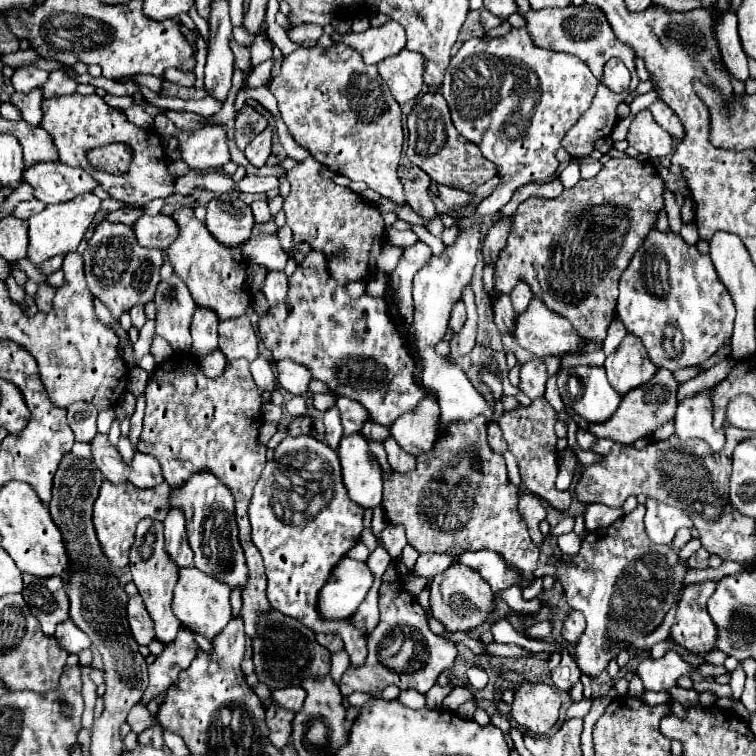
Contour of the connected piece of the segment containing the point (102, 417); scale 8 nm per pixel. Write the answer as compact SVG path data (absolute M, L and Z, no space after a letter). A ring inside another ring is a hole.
M111 409L101 411L99 417L97 417L97 429L99 429L99 433L109 433L111 423L113 423L113 413L111 413Z

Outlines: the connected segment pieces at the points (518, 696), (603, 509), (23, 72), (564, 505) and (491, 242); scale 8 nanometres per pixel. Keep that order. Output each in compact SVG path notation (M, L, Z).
M521 683L515 687L515 701L511 705L513 719L535 735L547 735L561 709L561 697L551 685L545 683Z
M591 503L587 507L587 511L585 511L585 527L587 527L587 531L595 531L595 529L611 525L619 517L623 517L621 507L609 507L609 505L603 505L603 503Z
M19 67L15 69L15 75L11 77L11 83L17 93L29 93L31 89L41 87L49 77L49 71L37 69L37 67Z
M543 397L535 399L529 407L519 405L513 411L505 411L499 419L499 427L503 431L503 437L505 437L507 445L509 445L509 451L517 459L523 487L529 489L533 495L545 499L557 511L565 511L565 509L569 509L569 505L573 501L573 495L571 495L571 491L559 491L555 487L555 479L557 479L555 423L557 423L557 411Z
M511 215L509 217L501 217L499 221L493 223L493 227L489 229L489 233L487 233L485 241L483 241L483 257L485 257L485 263L497 261L499 251L507 243L507 233L509 231L511 231Z

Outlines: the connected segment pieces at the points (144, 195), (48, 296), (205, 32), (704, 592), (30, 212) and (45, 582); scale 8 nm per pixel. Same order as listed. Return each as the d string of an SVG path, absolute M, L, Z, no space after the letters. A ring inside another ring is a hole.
M63 95L51 97L43 101L43 121L41 127L47 129L55 137L55 147L59 151L59 159L71 167L83 167L91 177L95 177L101 187L113 197L129 205L149 203L153 199L167 199L175 193L175 177L169 173L165 153L161 145L153 145L153 133L137 127L127 119L121 109L115 109L105 103L99 95ZM107 143L127 143L133 147L133 167L125 175L109 175L97 171L89 165L85 153L93 147L103 147Z
M43 283L39 285L39 291L35 295L35 303L39 307L39 311L49 311L51 305L53 305L53 297L55 297L55 287L51 287L49 283Z
M194 5L189 10L188 15L194 21L199 33L202 35L202 37L206 41L206 44L208 45L208 38L209 38L209 24L208 24L208 22L199 16L199 14L197 13L196 7Z
M717 581L687 585L679 605L671 637L695 655L705 655L715 649L715 623L707 613L707 599L715 591Z
M31 199L31 201L21 201L21 203L15 207L13 217L19 217L19 219L29 219L29 217L33 217L33 215L41 213L41 209L43 209L43 207L45 207L45 205L43 205L41 201L37 201L37 199Z
M23 575L23 597L41 623L43 633L53 635L61 621L69 619L69 597L65 593L65 583L61 577L37 579Z

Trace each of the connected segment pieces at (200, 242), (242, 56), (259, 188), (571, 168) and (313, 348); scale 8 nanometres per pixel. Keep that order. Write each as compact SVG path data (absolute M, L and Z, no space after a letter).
M183 207L173 213L173 219L179 225L177 241L167 249L167 259L173 265L173 271L183 277L191 295L199 307L211 307L221 321L239 317L247 311L251 303L249 283L247 283L247 269L249 263L243 257L241 245L235 249L227 249L227 245L219 245L215 237L209 235L209 229L193 215L191 207Z
M231 39L231 49L235 53L235 67L239 67L243 71L253 71L249 49L245 45L241 45L241 43L235 43L233 39Z
M245 177L237 183L239 191L245 193L267 193L271 189L279 189L279 179L277 177Z
M571 161L563 171L561 171L561 175L559 175L559 179L561 179L561 183L563 183L563 187L573 187L579 179L581 179L581 163L575 163L575 161Z
M311 251L297 271L289 277L289 299L277 307L271 307L267 317L259 319L259 337L267 349L271 349L275 361L293 359L313 371L313 379L319 379L331 387L333 393L345 395L363 403L371 419L381 425L393 425L397 417L409 413L427 395L417 383L415 355L411 353L409 339L399 333L397 321L391 317L385 299L373 299L363 295L349 299L345 287L341 287L327 269L327 257L319 251Z

